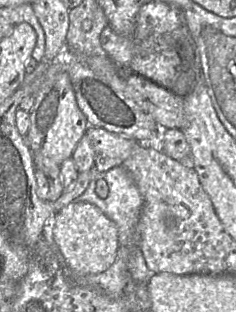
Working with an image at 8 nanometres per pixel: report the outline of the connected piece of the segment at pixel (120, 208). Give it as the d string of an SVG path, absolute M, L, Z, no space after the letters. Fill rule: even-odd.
M122 165L99 172L74 202L86 202L97 206L116 224L120 247L130 246L133 230L140 215L142 198L131 174ZM102 180L107 183L105 198L101 198L96 191Z

